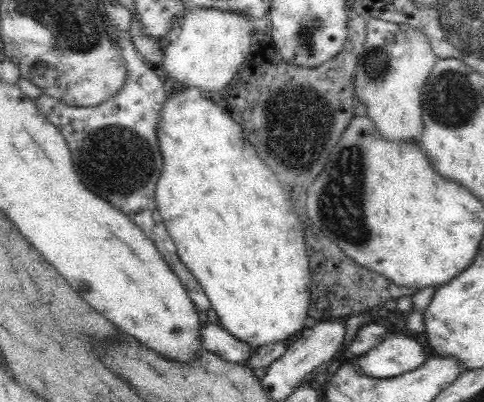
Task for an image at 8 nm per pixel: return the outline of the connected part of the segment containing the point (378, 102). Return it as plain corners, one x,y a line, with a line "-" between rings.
377,18
366,22
366,42
353,76
354,94
356,101
365,104
366,116
385,140
420,142
421,94
437,59
428,39
411,25

